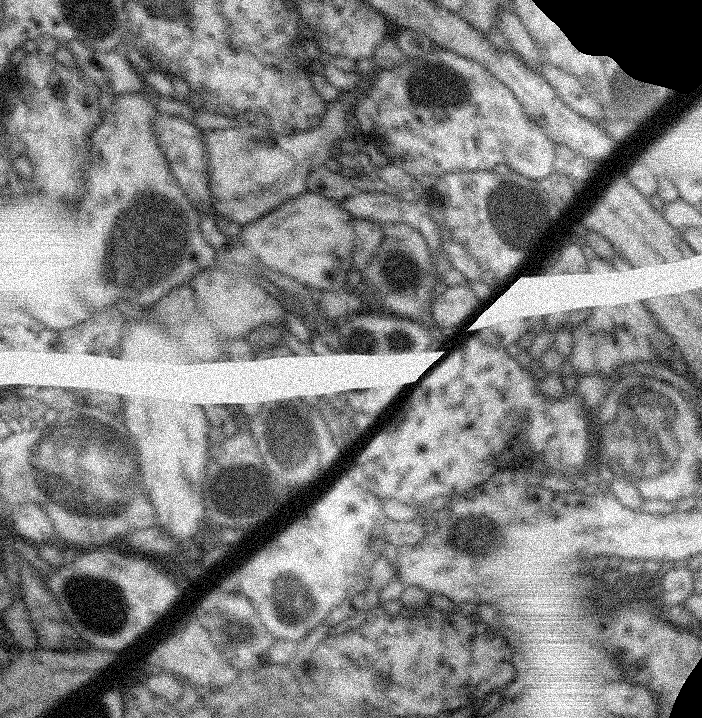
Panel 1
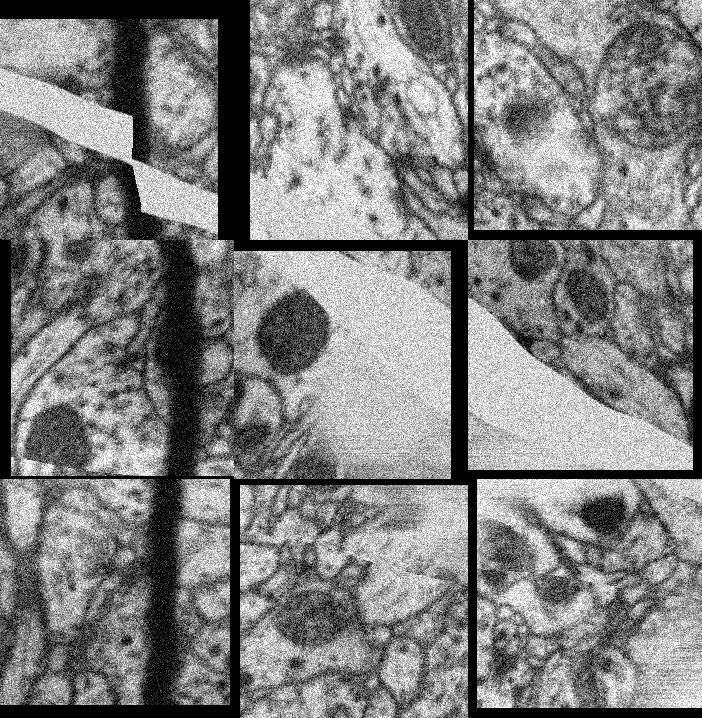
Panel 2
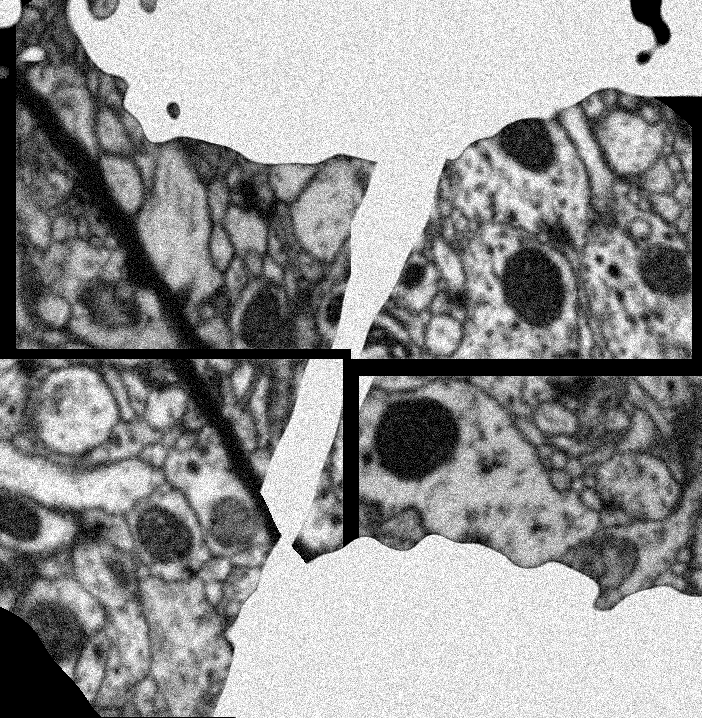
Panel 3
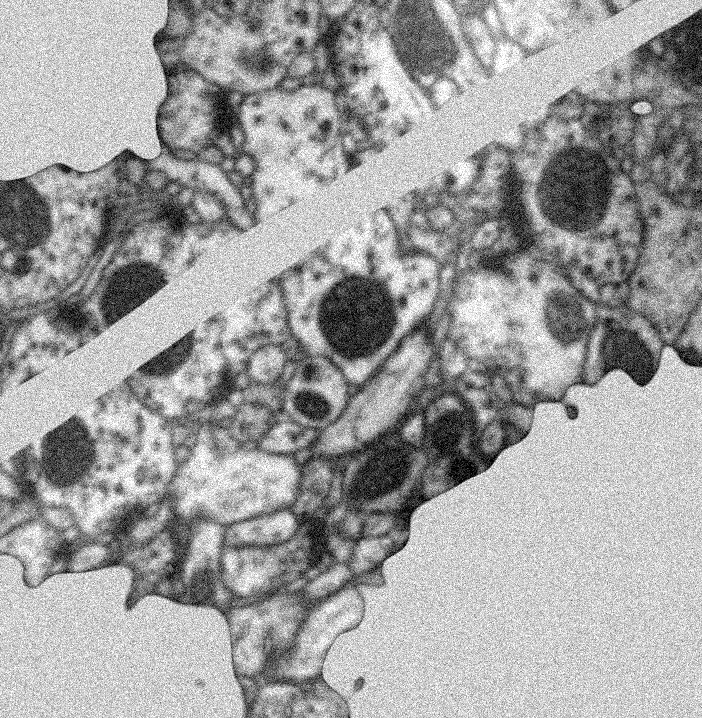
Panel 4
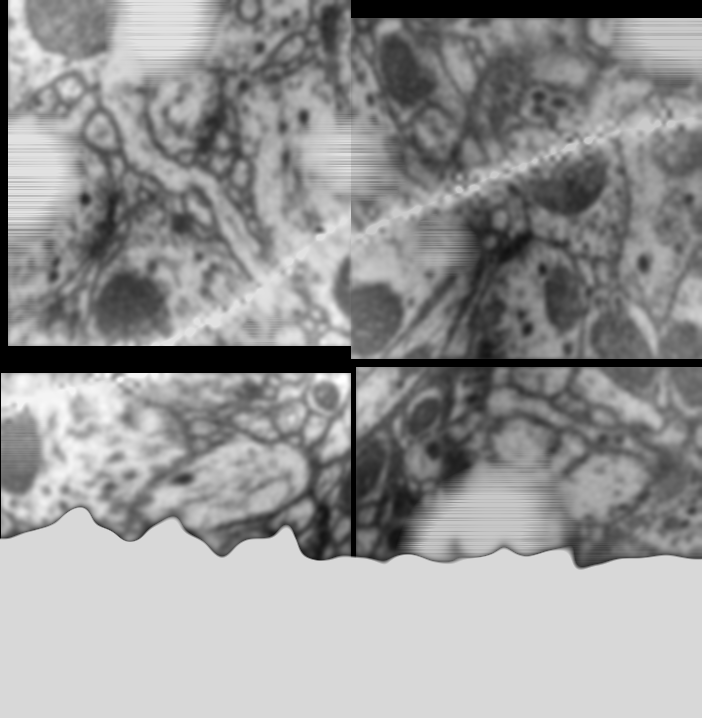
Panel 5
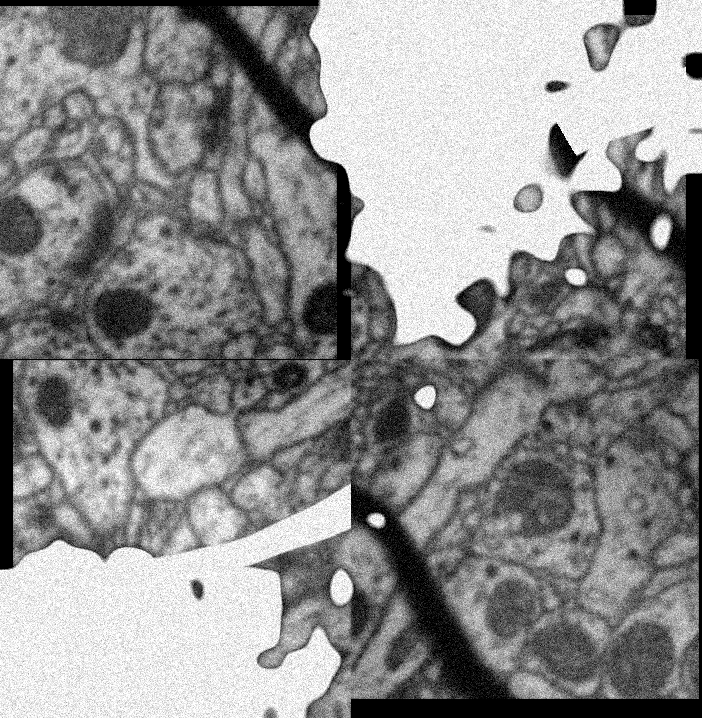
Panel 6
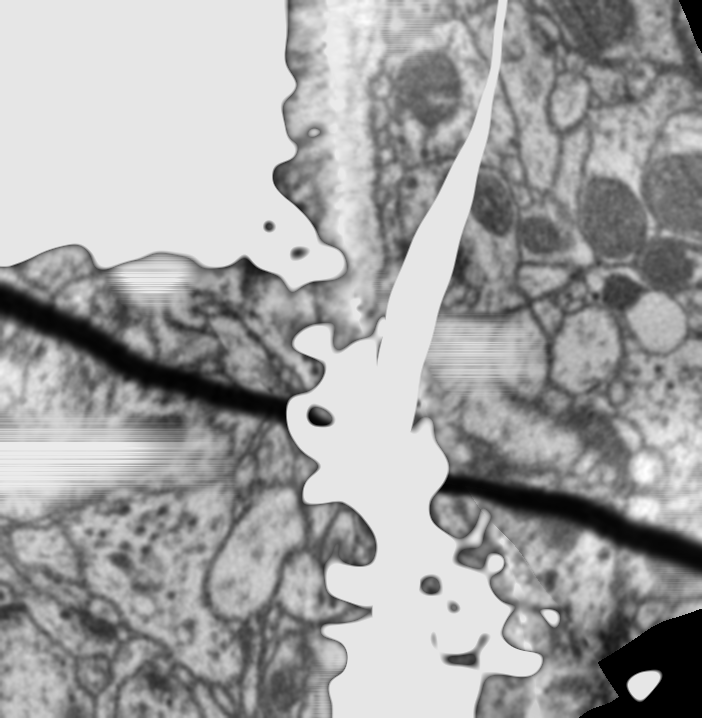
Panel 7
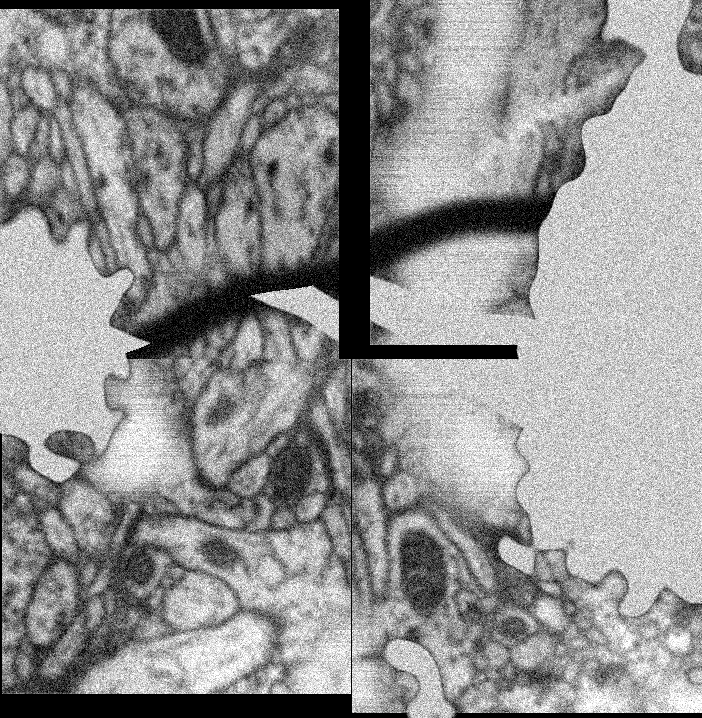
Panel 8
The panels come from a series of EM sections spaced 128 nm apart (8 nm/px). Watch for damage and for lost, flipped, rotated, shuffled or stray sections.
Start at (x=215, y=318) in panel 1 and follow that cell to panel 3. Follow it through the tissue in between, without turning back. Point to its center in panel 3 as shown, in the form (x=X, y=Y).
(x=246, y=230)

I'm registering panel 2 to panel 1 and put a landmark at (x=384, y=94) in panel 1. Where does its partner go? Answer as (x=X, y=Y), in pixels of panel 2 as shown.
(x=136, y=485)

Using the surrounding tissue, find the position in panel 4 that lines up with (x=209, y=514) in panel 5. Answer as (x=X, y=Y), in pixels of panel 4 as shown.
(x=191, y=515)

